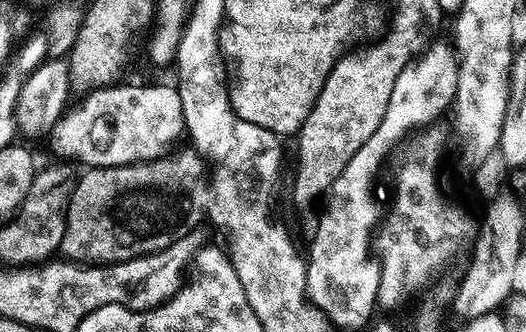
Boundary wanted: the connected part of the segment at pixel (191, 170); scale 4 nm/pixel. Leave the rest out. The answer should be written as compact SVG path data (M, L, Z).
M194 150L188 152L175 151L168 156L162 156L158 160L147 160L145 164L121 164L115 168L91 168L83 171L77 177L70 200L66 206L66 229L64 230L63 242L61 245L61 255L65 259L76 264L119 264L125 260L131 260L137 256L147 256L153 252L158 252L161 248L166 248L180 237L193 233L194 227L208 216L208 209L211 206L210 176L208 175L208 165L205 160Z

